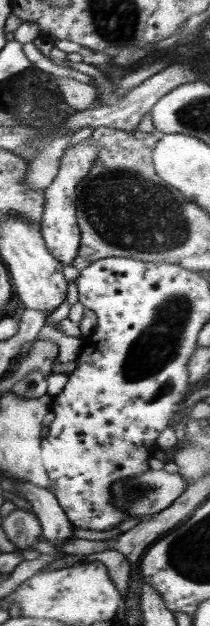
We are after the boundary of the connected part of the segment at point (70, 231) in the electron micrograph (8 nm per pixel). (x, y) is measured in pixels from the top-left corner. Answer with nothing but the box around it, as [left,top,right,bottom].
[40,137,98,265]

